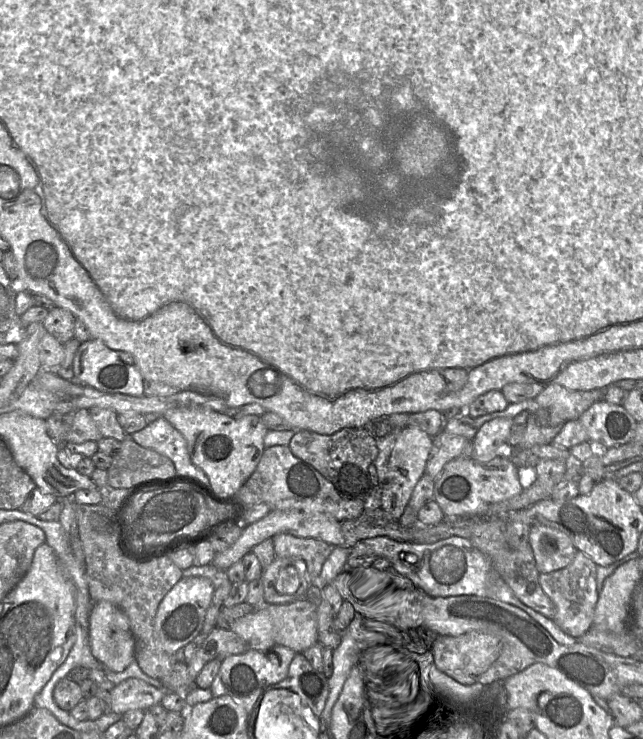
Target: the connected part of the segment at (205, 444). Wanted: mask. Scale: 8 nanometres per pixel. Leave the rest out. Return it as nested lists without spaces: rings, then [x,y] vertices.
[[[200,406],[169,409],[161,417],[184,436],[192,463],[206,475],[215,496],[232,505],[237,500],[235,494],[253,474],[265,450],[264,438],[268,429],[261,417],[233,418]]]

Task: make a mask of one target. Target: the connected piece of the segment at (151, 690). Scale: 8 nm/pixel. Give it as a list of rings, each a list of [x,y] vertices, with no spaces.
[[[129,678],[110,691],[110,711],[119,715],[129,710],[146,711],[152,706],[160,704],[167,692],[170,691],[155,688],[140,679]]]

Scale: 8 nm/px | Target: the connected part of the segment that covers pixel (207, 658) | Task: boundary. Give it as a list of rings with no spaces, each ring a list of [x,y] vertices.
[[[215,627],[190,661],[184,661],[190,676],[196,679],[203,667],[212,660],[222,661],[228,656],[248,650],[246,642],[232,630]]]

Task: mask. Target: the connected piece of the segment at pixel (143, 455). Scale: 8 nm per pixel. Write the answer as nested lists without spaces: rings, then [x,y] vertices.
[[[128,436],[113,456],[107,474],[110,489],[129,489],[127,493],[151,483],[179,481],[174,463],[168,457],[139,445]]]

